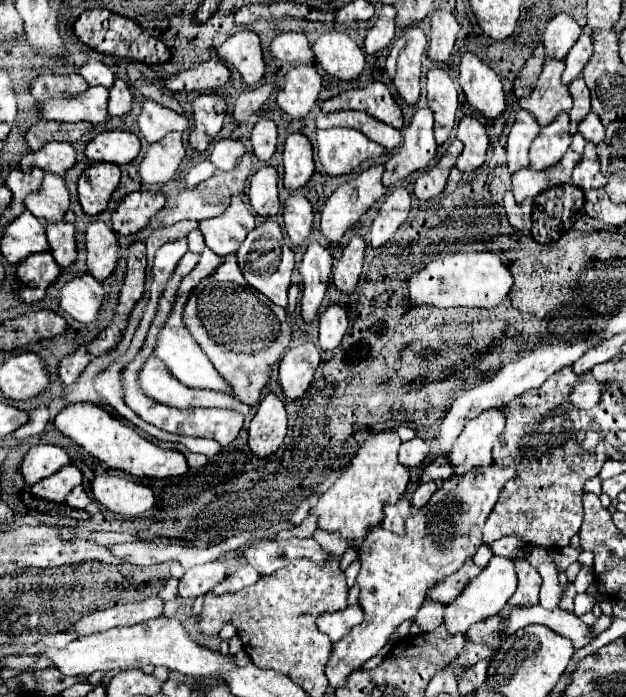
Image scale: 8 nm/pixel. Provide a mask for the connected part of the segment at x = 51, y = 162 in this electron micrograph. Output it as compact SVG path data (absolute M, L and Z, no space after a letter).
M46 143L40 151L28 153L20 161L22 171L32 171L34 167L40 167L42 171L64 175L70 167L76 163L76 153L70 143Z

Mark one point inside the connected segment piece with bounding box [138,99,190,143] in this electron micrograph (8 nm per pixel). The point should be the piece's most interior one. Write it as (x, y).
(155, 121)

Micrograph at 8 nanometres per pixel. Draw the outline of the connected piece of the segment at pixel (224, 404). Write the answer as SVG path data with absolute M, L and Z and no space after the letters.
M152 355L148 363L144 365L144 371L140 371L140 385L148 397L156 399L158 403L188 409L188 407L216 407L216 409L234 409L242 415L248 415L250 407L238 401L236 397L216 393L216 391L204 391L204 389L192 389L182 385L168 369L166 365Z

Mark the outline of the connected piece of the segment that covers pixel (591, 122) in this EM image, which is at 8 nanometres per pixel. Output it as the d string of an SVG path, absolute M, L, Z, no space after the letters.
M588 115L580 125L578 125L578 131L582 133L582 137L586 139L586 141L592 141L594 145L598 145L598 143L602 143L604 141L604 125L600 123L600 119L596 119L596 115Z

